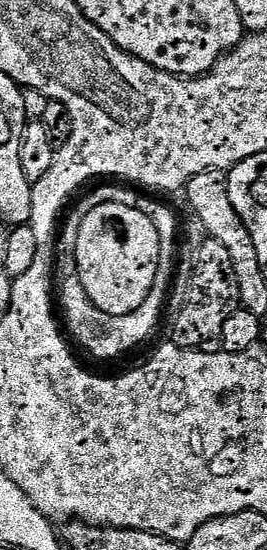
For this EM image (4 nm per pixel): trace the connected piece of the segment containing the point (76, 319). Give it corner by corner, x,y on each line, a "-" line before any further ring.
121,185
117,191
105,191
105,195
109,195
110,203
122,203
123,205
131,205
135,209
139,209
147,217
151,217
154,225
159,225
159,237
163,237
163,254
159,261
159,269
155,273
155,285
151,285
151,293
147,293
147,301
143,301
143,305
139,305
139,309
135,309
135,313
127,313
126,315
112,315
111,313
103,313
103,309
99,309
94,305
87,293
83,289
83,285
77,277
70,277
59,283
59,307
65,310
65,319
63,315
63,323
67,328
68,334
77,338
77,343
81,347
86,347
91,354
97,359
117,359
120,355
125,355
128,351
136,349
140,343
145,343
153,335
153,330
157,327
157,322
161,319
161,310
165,307
165,294
169,291
169,282
173,279
173,270
177,267
177,215
165,203
160,203
157,199
152,199
152,194
146,193
141,189
134,189
129,185

